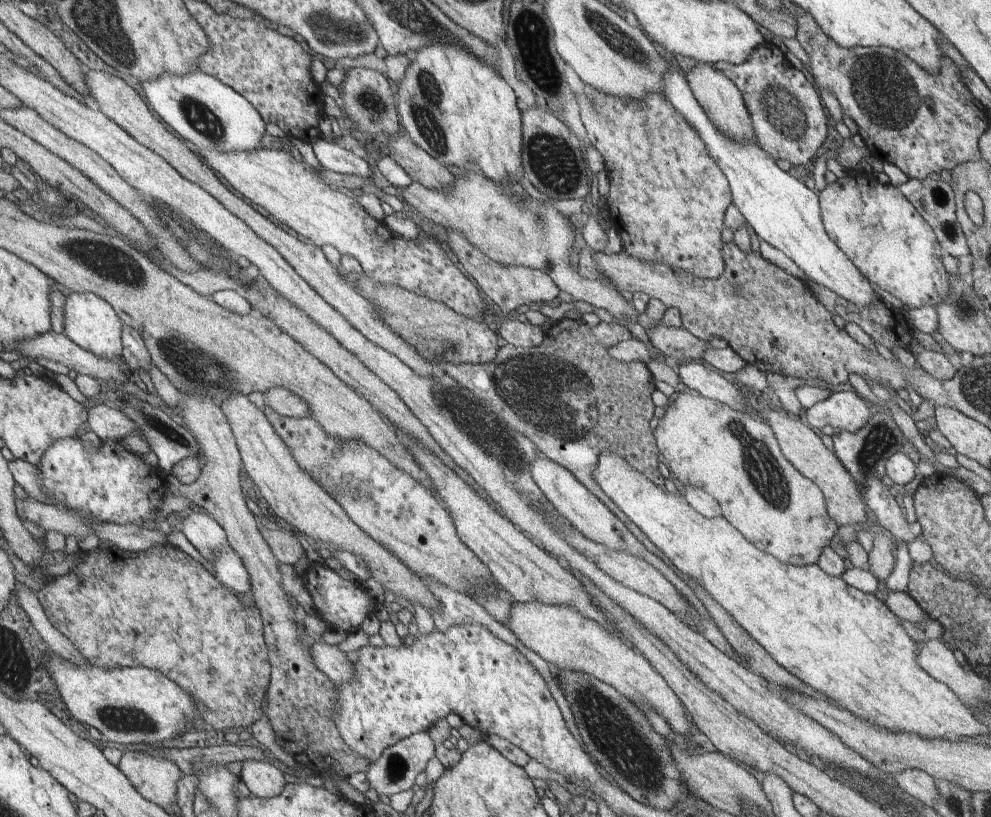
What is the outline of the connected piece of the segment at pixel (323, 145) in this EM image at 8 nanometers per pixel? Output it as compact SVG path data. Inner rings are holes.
M323 138L313 141L312 146L323 170L330 170L336 174L355 174L360 178L371 178L367 161L358 154L339 147L336 143L328 143Z

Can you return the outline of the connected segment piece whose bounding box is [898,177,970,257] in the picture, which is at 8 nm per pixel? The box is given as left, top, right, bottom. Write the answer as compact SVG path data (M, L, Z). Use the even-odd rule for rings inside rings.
M926 177L925 179L909 178L906 183L900 185L898 188L932 227L940 246L943 248L943 252L955 257L968 256L970 250L961 224L957 219L957 206L951 183L942 179L933 180L930 177Z

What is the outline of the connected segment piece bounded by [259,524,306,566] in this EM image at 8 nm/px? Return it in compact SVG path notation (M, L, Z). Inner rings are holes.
M261 524L259 529L279 562L294 566L296 562L300 562L306 556L306 551L304 551L302 542L298 539L296 532L295 535L291 535L286 530L279 530L275 526L263 526Z

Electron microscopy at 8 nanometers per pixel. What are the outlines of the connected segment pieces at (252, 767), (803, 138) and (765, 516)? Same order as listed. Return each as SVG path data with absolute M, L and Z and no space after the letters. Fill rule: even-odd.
M255 759L243 762L240 776L248 790L263 799L278 796L290 779L276 766Z
M764 42L764 44L756 47L746 63L735 65L731 62L720 61L712 64L712 66L734 82L740 92L743 93L747 108L751 113L757 142L770 157L775 160L783 158L791 162L792 165L798 166L799 164L806 164L820 149L820 146L826 140L826 122L828 120L822 107L823 100L819 90L812 86L801 70L795 68L791 61L787 59L787 55L774 42Z
M682 392L665 407L665 414L653 430L653 435L661 459L679 485L696 487L711 494L720 504L724 518L731 521L756 548L775 556L784 564L816 564L821 550L838 532L839 526L828 514L822 491L792 466L772 428L762 418L737 411L698 392Z

